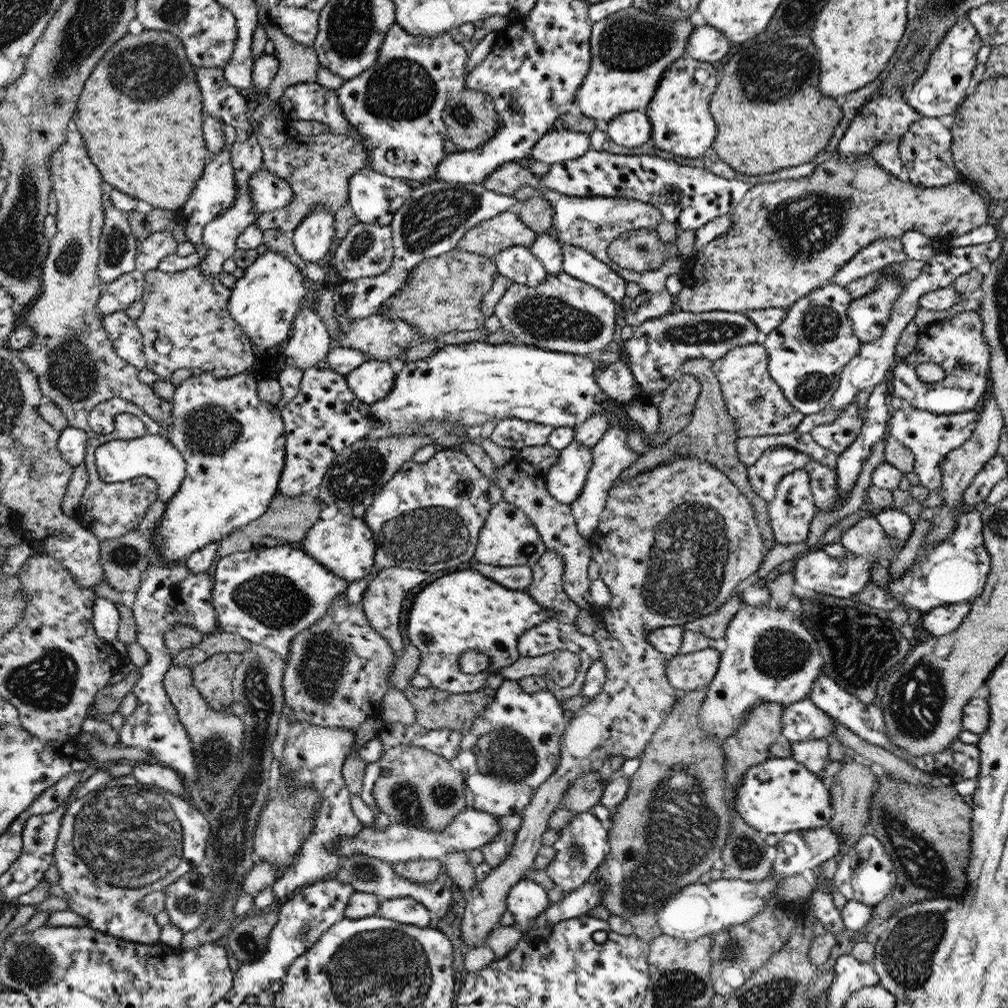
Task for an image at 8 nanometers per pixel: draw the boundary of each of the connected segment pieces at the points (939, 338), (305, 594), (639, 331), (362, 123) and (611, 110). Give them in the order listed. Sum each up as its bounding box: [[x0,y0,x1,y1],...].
[[892,311,990,414],[211,544,352,661],[619,309,762,395],[337,23,469,182],[574,5,694,126]]

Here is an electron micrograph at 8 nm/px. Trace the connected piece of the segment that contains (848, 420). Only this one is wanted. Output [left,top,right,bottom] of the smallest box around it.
[811,402,864,455]

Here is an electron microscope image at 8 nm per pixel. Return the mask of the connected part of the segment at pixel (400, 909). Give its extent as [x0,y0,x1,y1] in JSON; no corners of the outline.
[378,897,434,927]

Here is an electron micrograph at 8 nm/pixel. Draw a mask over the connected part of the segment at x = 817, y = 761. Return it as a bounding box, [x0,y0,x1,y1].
[790,738,829,776]

